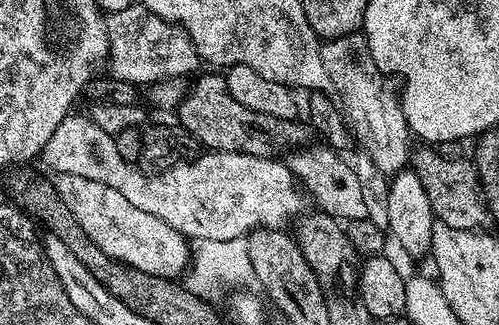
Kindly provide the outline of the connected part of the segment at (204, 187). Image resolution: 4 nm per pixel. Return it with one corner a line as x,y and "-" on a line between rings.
70,115
63,119
63,123
59,123
59,127
55,127
55,135
47,139
40,160
45,161
44,168
53,169
54,174
83,175
83,179
95,179
95,183
107,183
115,187
115,191
119,191
119,195
123,195
127,203
139,207
139,211
147,211
147,215
155,215
155,219
163,219
163,223
171,223
175,231
194,242
239,239
259,228
285,229
288,221
296,222
302,216
307,197
284,160
277,161
276,156
256,157
216,151
205,151
202,154
202,157
197,157
186,165
178,163
162,173
150,175
142,172
134,162
119,155
114,134
103,131
103,127
96,125
88,116

